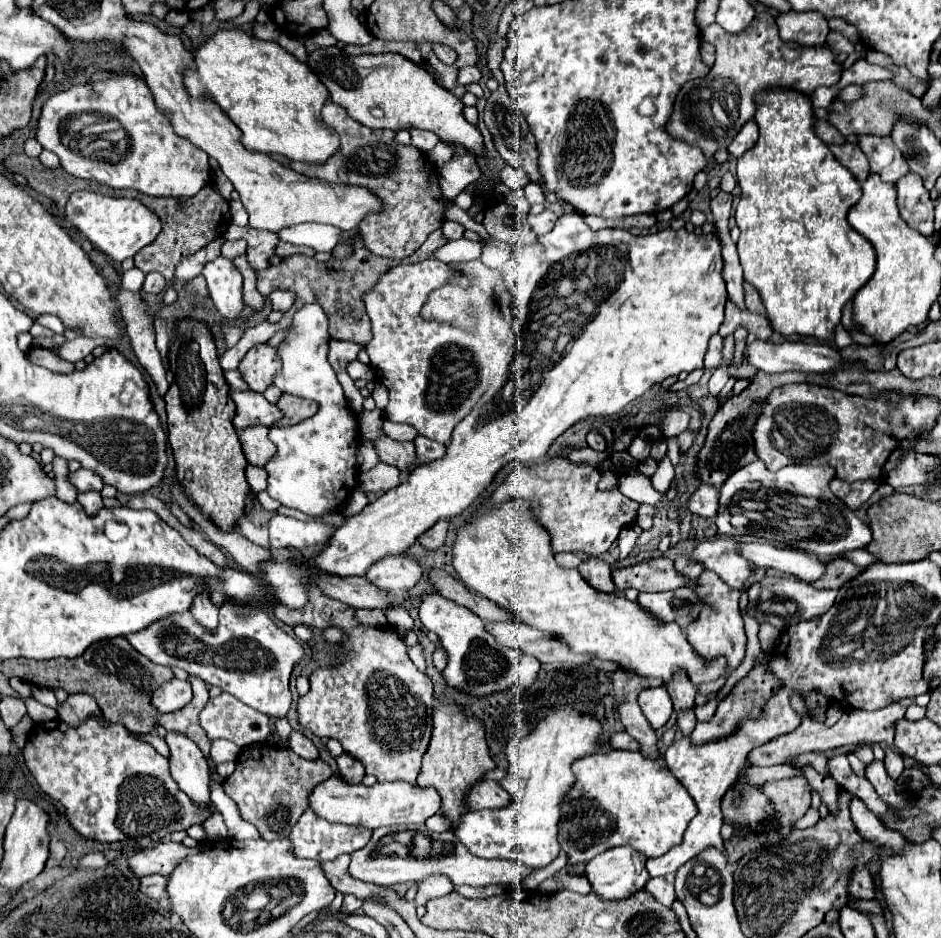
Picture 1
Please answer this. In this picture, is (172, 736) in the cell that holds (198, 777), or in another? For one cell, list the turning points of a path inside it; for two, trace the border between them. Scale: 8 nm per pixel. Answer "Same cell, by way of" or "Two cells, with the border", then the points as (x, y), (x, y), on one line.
Same cell, by way of (188, 762), (185, 748)

